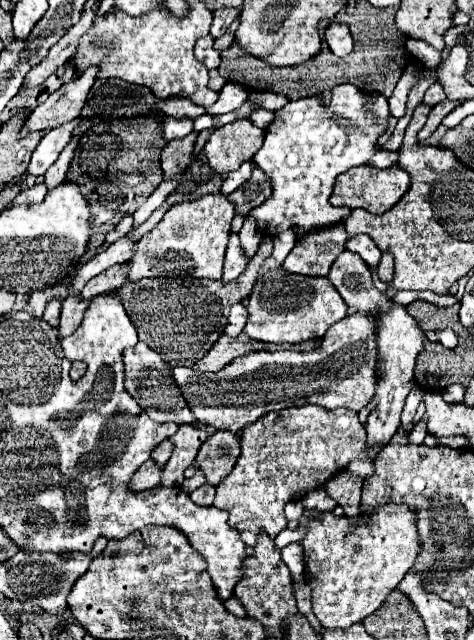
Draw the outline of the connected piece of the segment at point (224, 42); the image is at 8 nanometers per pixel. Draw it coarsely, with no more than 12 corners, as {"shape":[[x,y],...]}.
{"shape":[[234,20],[228,32],[216,38],[216,50],[228,50],[234,42],[238,20]]}

